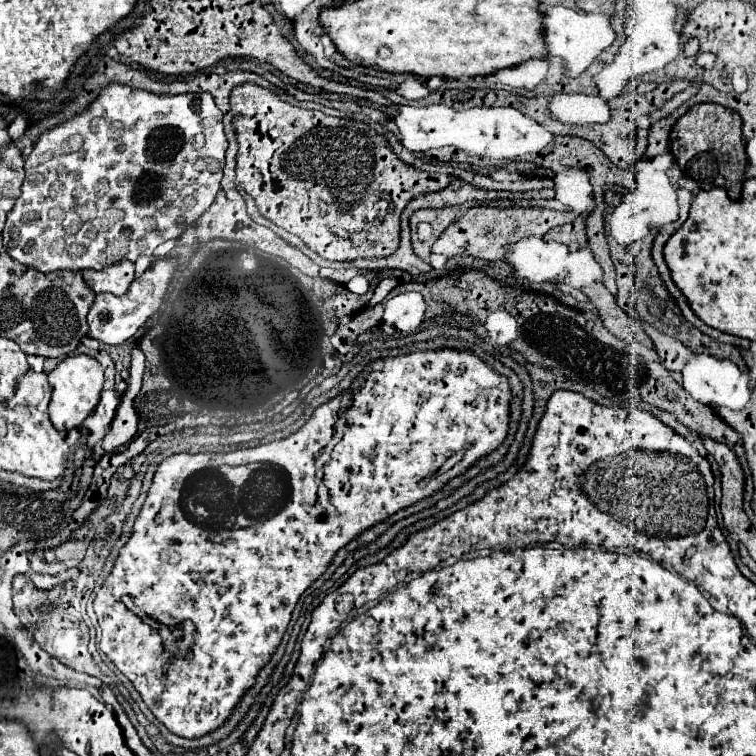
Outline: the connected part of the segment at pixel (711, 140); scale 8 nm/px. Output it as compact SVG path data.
M719 104L693 106L671 130L671 152L681 172L695 180L701 190L721 186L731 200L741 198L741 186L745 180L745 140L741 134L741 116Z

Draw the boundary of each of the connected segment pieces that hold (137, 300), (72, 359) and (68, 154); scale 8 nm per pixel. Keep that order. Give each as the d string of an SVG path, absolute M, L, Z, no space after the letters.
M161 258L161 260L155 260L141 276L137 276L123 296L97 294L95 302L91 304L91 310L87 314L89 336L103 344L111 344L111 346L127 342L151 316L155 316L159 312L163 296L173 280L177 268L179 268L177 258Z
M85 354L69 356L49 372L49 384L51 384L49 418L59 432L67 432L71 428L81 426L83 420L99 404L99 396L101 396L101 388L103 388L103 370L101 370L99 362L91 356L85 356Z
M109 82L103 86L97 94L97 100L91 102L81 114L73 116L71 120L49 128L39 136L35 142L31 154L25 160L25 180L21 186L21 196L17 198L13 210L7 214L3 236L3 246L15 258L17 262L23 262L25 266L31 266L39 272L55 272L55 270L101 270L109 264L115 264L119 260L131 260L135 262L139 256L151 256L153 250L163 244L165 240L179 238L189 226L193 226L201 214L213 204L215 194L219 190L219 182L223 176L225 166L225 150L227 150L227 138L223 132L223 114L215 106L213 98L207 92L201 94L155 94L141 88L131 88L119 82Z

